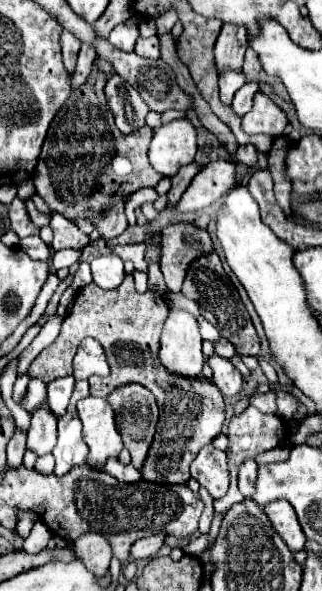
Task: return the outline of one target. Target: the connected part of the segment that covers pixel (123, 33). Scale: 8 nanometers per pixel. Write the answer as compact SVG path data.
M119 23L109 35L109 41L123 51L133 51L137 39L139 39L139 27L127 23Z

